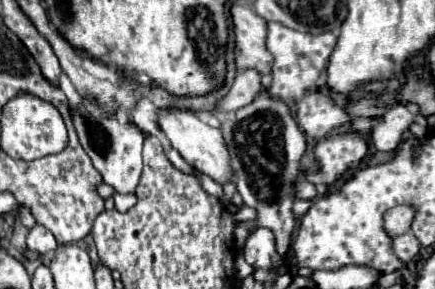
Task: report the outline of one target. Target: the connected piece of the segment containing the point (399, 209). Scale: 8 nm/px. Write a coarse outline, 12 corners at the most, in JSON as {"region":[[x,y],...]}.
{"region":[[395,206],[385,212],[389,236],[409,232],[413,206]]}

